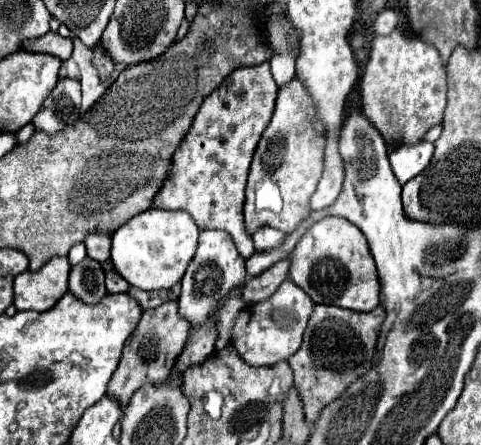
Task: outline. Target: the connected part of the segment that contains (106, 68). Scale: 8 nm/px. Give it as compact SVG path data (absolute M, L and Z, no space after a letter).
M100 45L94 47L94 65L96 65L96 69L98 69L102 81L106 81L106 79L112 75L114 63L112 63L112 61L110 61L102 51L100 51Z

